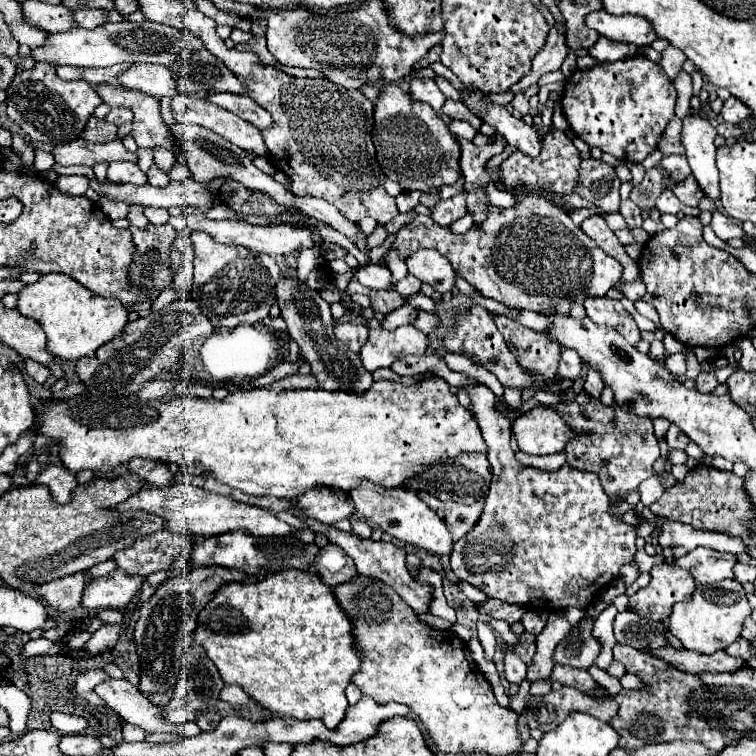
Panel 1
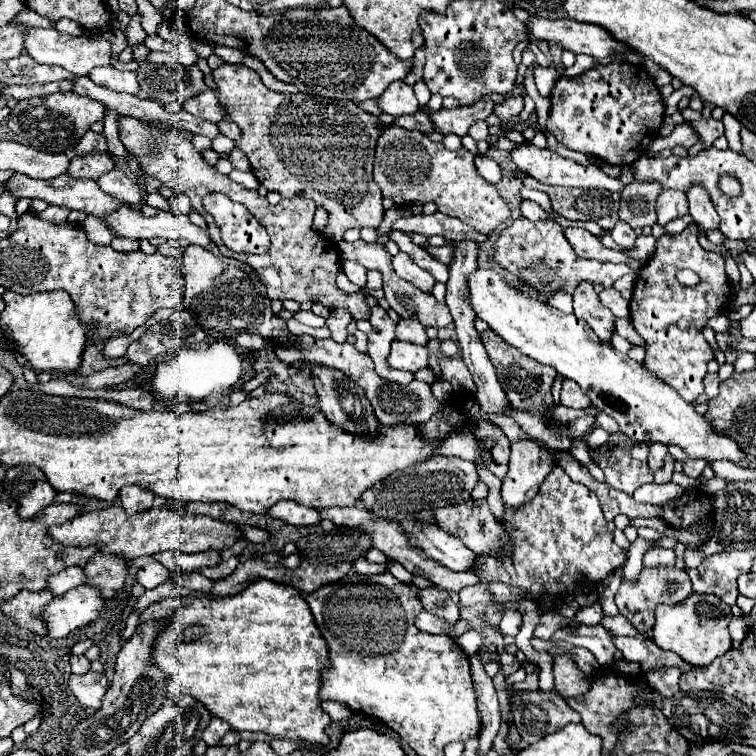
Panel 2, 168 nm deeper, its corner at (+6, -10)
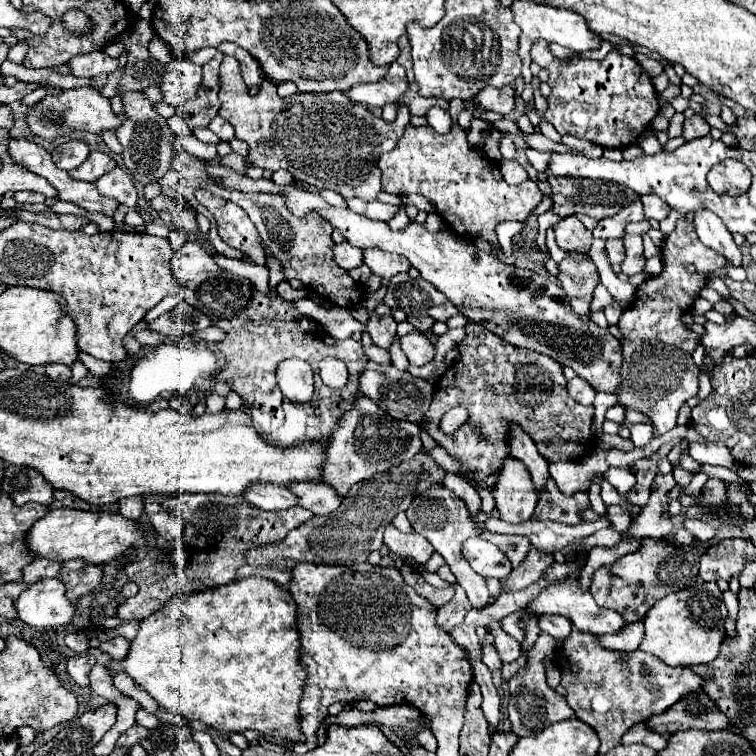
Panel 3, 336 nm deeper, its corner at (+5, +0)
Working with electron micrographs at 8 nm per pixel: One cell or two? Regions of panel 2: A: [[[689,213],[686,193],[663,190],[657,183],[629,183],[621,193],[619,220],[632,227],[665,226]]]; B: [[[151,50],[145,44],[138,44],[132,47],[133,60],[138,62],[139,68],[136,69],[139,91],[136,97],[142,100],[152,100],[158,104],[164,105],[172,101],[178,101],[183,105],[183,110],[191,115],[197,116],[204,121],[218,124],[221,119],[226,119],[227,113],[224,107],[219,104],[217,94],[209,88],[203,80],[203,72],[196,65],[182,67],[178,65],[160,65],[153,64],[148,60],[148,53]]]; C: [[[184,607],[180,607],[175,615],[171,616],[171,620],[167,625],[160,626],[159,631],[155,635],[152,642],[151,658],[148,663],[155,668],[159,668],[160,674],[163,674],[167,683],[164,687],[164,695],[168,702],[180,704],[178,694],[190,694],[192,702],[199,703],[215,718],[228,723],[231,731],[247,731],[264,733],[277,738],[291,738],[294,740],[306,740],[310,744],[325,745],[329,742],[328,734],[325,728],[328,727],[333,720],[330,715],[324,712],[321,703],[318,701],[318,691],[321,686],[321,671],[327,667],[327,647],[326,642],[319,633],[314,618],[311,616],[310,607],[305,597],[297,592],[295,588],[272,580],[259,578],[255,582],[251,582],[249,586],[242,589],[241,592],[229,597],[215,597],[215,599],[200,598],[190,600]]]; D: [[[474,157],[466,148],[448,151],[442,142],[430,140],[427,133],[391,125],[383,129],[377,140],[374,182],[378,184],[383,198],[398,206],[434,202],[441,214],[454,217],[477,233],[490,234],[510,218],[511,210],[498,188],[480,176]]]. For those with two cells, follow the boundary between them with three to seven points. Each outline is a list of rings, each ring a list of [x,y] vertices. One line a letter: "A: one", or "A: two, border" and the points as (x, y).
A: two, border (663, 190), (657, 194), (654, 201), (656, 223)
B: two, border (207, 87), (187, 97), (181, 103)
C: one
D: one

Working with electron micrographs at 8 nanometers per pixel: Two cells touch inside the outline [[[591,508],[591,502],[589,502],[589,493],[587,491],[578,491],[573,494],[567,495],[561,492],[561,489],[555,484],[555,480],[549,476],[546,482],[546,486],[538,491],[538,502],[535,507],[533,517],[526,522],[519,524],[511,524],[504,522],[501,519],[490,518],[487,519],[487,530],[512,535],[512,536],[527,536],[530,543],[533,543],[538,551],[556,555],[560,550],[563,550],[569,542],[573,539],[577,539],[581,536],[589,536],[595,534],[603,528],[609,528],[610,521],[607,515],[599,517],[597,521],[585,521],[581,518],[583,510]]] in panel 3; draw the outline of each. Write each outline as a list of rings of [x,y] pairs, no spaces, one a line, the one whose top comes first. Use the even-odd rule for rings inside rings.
[[[549,476],[546,486],[538,491],[538,502],[533,517],[530,520],[550,521],[568,526],[583,523],[583,510],[591,508],[589,493],[578,491],[567,495],[555,484],[555,480]]]
[[[607,515],[599,517],[597,521],[583,521],[583,523],[573,526],[560,524],[550,521],[526,520],[519,524],[511,524],[501,519],[487,519],[487,530],[512,535],[527,536],[530,543],[533,543],[538,551],[556,555],[563,550],[569,542],[581,536],[589,536],[595,534],[603,528],[609,528],[610,521]]]

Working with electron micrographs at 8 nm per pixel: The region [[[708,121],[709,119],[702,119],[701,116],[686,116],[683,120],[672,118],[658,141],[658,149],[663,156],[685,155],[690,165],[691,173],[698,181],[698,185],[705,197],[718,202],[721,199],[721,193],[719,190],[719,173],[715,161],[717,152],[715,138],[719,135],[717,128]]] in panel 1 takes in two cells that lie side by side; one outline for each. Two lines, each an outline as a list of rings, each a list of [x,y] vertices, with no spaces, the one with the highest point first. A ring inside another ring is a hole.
[[[686,116],[681,122],[680,143],[685,149],[685,158],[691,168],[693,177],[698,181],[700,189],[707,198],[718,202],[721,199],[719,190],[719,173],[715,156],[718,135],[709,119],[701,116]]]
[[[674,117],[664,129],[658,141],[658,149],[663,156],[685,155],[685,149],[680,143],[681,122],[682,120]]]

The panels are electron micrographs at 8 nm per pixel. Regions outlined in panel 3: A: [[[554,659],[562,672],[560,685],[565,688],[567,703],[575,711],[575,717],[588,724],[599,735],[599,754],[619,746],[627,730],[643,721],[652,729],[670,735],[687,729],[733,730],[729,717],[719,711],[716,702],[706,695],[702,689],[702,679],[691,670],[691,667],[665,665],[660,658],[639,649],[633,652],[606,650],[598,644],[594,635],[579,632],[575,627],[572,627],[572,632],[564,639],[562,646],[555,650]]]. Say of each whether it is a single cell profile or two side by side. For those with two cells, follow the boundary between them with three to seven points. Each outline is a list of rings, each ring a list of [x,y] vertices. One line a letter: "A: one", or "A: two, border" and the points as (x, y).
A: two, border (702, 689), (683, 694), (660, 714), (652, 715), (645, 720)

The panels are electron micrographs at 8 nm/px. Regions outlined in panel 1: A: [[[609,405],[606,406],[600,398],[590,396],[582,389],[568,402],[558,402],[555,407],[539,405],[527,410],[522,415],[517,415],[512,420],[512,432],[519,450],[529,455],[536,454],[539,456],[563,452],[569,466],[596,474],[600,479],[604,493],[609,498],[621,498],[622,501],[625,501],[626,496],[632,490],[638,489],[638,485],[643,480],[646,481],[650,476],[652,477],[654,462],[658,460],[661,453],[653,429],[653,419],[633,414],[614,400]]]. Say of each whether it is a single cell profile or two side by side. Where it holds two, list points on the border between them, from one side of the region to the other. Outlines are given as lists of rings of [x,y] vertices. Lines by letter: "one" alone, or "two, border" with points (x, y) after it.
A: two, border (555, 407), (555, 412), (572, 433), (572, 436), (563, 447), (563, 451)

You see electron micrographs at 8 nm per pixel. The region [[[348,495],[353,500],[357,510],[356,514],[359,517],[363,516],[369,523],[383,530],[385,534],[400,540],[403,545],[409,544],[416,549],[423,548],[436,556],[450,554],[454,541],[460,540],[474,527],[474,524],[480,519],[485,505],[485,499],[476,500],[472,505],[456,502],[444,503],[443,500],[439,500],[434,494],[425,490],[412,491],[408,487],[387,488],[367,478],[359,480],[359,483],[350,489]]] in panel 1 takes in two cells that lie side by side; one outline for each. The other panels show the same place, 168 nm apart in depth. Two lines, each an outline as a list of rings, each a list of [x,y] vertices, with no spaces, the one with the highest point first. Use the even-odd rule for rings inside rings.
[[[364,478],[350,489],[348,495],[353,500],[359,517],[363,516],[385,534],[400,540],[403,545],[409,544],[416,549],[423,548],[436,556],[449,555],[452,551],[455,540],[452,539],[451,531],[446,528],[439,515],[408,487],[387,488]]]
[[[418,490],[415,493],[436,515],[439,515],[455,541],[460,540],[474,527],[485,505],[485,499],[476,500],[472,505],[463,505],[456,502],[444,503],[443,500],[439,500],[434,494],[425,490]]]

